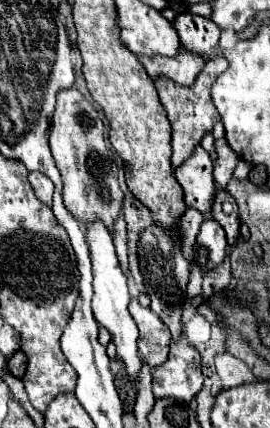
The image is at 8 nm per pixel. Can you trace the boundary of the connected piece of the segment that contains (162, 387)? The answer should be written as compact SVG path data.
M185 331L181 333L179 341L171 341L169 359L151 369L153 375L153 393L157 399L173 397L179 401L191 401L201 385L201 355L199 351L187 341Z

